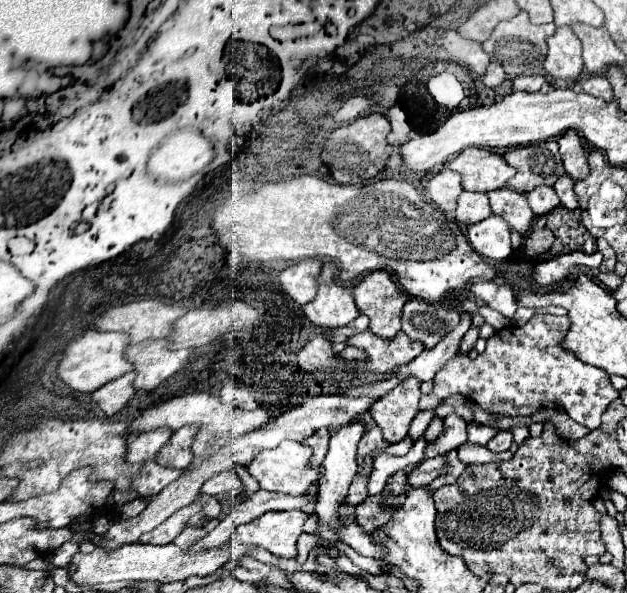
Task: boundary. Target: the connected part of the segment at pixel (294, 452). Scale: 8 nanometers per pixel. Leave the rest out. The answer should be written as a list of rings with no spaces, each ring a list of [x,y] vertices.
[[[285,440],[285,442],[281,442],[277,448],[261,450],[259,454],[255,454],[255,458],[247,464],[247,470],[249,470],[249,474],[259,482],[259,488],[261,488],[261,490],[299,496],[299,494],[303,494],[303,492],[307,490],[307,486],[311,486],[315,480],[321,478],[321,470],[307,466],[311,454],[313,454],[313,452],[311,452],[309,446],[305,446],[305,444],[301,444],[301,442]]]

